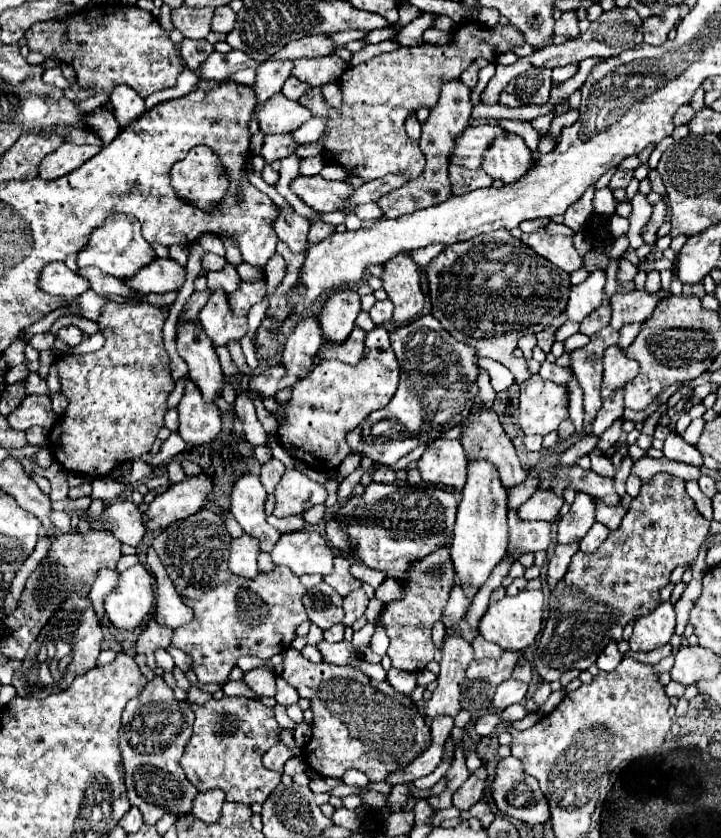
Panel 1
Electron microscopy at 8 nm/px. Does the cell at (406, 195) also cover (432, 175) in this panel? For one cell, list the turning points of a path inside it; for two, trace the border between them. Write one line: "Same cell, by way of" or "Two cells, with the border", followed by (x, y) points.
Same cell, by way of (420, 182)

